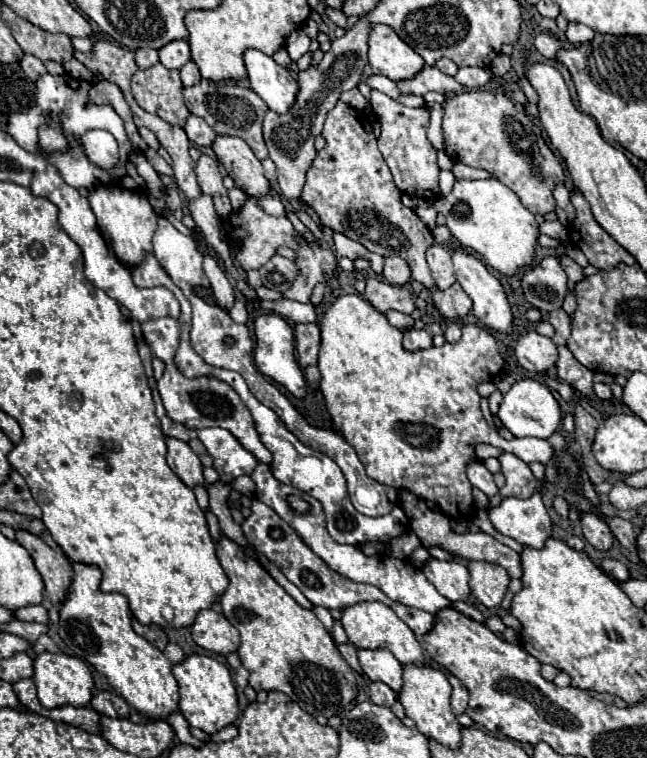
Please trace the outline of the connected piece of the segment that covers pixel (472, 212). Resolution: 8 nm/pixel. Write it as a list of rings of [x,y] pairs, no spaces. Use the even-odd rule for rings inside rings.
[[[459,179],[455,181],[453,191],[449,195],[437,199],[432,205],[418,206],[415,212],[430,230],[436,226],[436,215],[445,215],[445,225],[449,227],[453,237],[457,237],[463,247],[469,247],[479,253],[485,263],[501,275],[511,277],[535,259],[539,223],[535,221],[535,215],[521,205],[519,197],[497,179]]]

